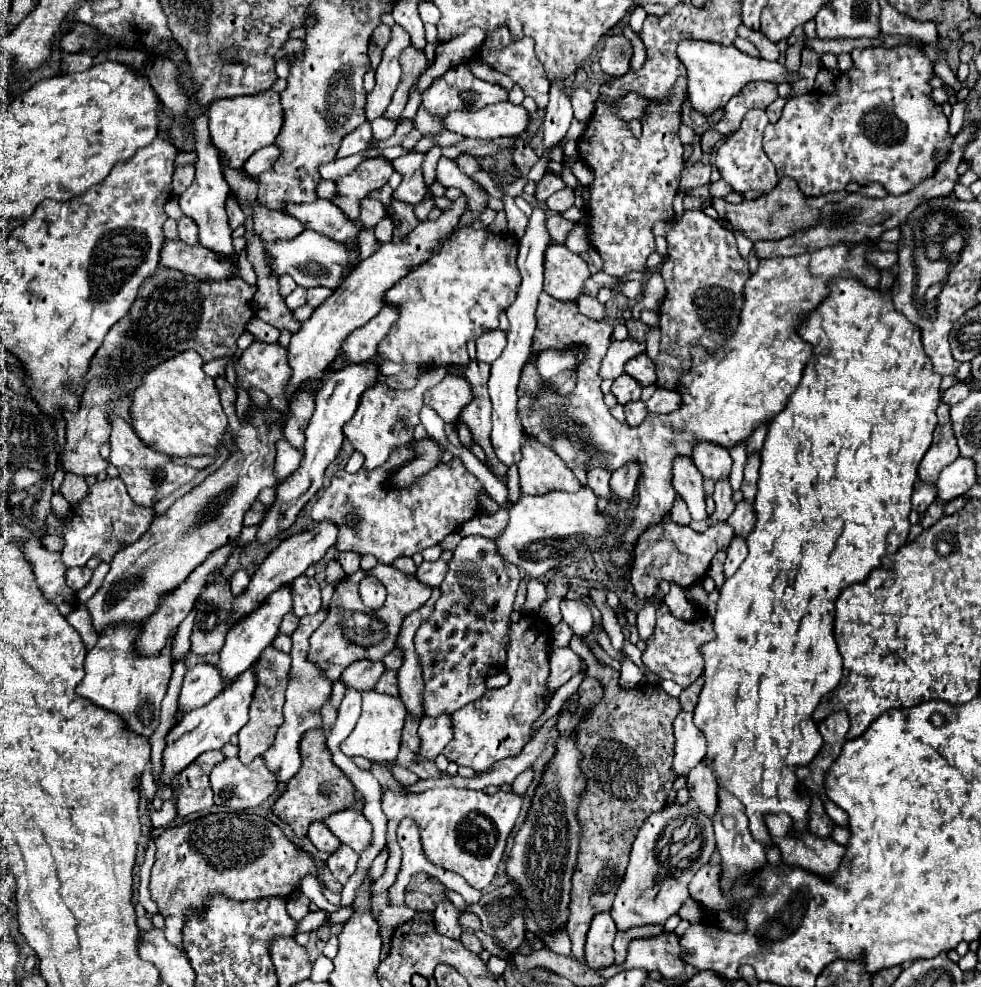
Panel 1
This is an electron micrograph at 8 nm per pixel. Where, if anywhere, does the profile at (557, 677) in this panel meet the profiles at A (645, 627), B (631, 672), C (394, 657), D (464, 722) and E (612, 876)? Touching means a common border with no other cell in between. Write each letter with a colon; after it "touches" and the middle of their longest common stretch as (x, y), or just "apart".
A: apart
B: apart
C: apart
D: touches (548, 676)
E: touches (574, 651)

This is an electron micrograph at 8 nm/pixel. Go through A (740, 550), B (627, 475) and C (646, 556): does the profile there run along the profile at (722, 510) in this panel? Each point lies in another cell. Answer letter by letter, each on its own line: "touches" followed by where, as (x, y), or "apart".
A: apart
B: apart
C: touches (718, 522)

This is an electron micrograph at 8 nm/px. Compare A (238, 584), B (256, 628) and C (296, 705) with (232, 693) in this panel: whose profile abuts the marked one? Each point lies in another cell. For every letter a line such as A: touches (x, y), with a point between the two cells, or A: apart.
A: apart
B: touches (239, 675)
C: apart

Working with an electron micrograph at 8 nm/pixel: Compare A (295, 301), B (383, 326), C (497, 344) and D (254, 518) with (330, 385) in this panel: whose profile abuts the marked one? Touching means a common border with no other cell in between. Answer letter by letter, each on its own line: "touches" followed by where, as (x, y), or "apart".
A: apart
B: touches (359, 363)
C: apart
D: touches (264, 516)

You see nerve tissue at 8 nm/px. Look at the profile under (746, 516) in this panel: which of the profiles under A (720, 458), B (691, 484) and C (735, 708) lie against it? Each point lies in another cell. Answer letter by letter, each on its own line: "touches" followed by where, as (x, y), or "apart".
A: apart
B: apart
C: touches (754, 522)

